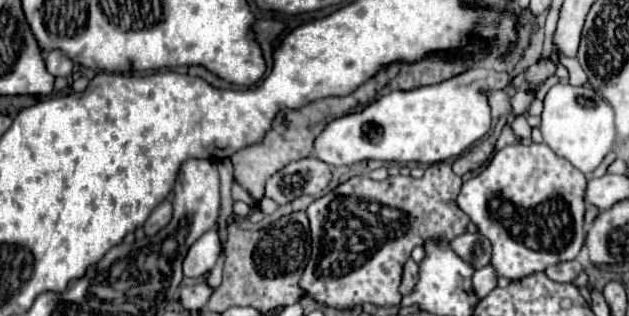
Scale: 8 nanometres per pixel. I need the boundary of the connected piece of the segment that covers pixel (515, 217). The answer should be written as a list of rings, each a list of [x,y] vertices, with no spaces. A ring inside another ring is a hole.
[[[509,144],[493,154],[489,166],[479,176],[463,182],[457,204],[479,228],[479,232],[489,238],[493,246],[491,266],[495,268],[497,276],[515,282],[535,272],[545,272],[547,266],[573,260],[585,246],[585,188],[587,176],[571,166],[565,158],[553,154],[547,144]]]

